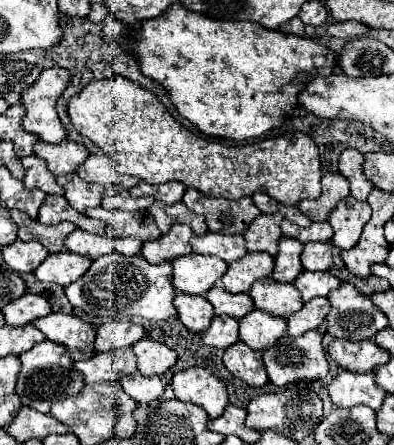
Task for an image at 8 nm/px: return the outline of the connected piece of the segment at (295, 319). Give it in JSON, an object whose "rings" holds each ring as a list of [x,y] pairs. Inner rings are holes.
{"rings":[[[314,298],[302,306],[296,314],[288,316],[288,334],[290,336],[300,336],[308,330],[318,328],[330,312],[330,302],[328,298]]]}

